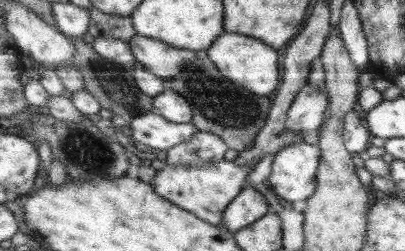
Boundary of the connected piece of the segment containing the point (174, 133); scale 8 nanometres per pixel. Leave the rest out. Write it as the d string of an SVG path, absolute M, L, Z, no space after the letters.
M158 112L142 113L131 119L133 139L143 143L153 151L172 149L189 140L198 132L197 127L189 123L174 123Z

